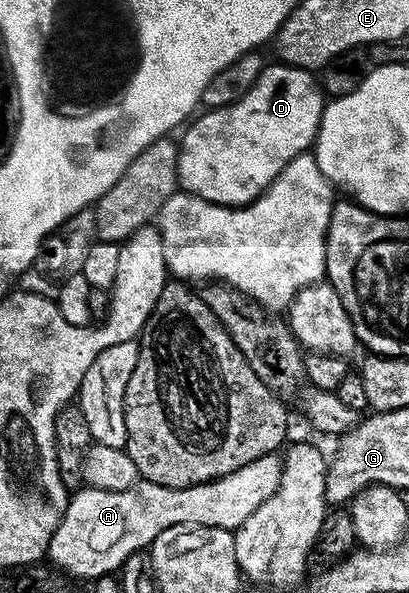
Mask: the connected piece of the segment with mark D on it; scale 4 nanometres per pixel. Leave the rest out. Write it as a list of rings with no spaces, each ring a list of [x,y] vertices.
[[[267,63],[260,78],[232,106],[203,111],[193,121],[178,147],[178,183],[181,191],[199,196],[209,204],[222,204],[226,208],[248,205],[258,196],[263,196],[268,186],[300,154],[310,152],[318,138],[318,127],[322,121],[324,93],[322,85],[313,71],[295,68],[293,64]]]

